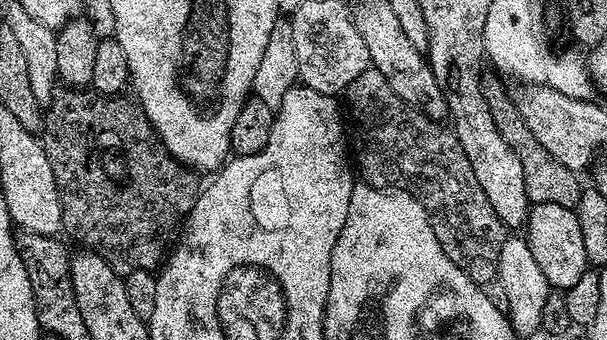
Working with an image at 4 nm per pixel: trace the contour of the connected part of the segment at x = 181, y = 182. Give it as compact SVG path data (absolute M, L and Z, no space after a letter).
M71 86L65 87L63 90L65 92L56 90L52 93L52 100L46 105L46 111L42 116L42 143L46 150L46 158L50 160L51 169L56 168L53 174L54 182L57 184L57 198L61 202L63 231L65 233L69 232L80 243L80 246L83 246L89 252L97 252L103 260L108 261L113 266L125 264L125 269L128 270L133 268L155 269L165 255L164 239L167 238L168 231L176 223L179 225L182 218L187 217L192 204L201 191L202 184L196 181L197 173L187 164L181 164L180 161L175 160L168 153L166 146L160 141L160 135L152 129L152 123L148 121L148 115L144 113L144 109L133 103L131 99L128 101L124 100L125 98L101 96L91 90L77 90Z

